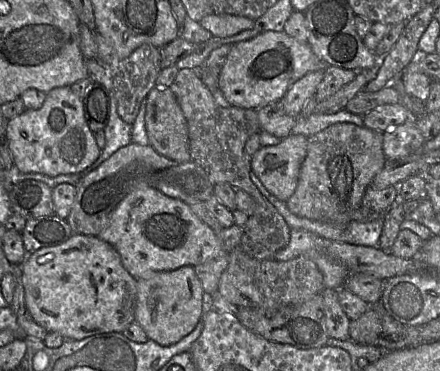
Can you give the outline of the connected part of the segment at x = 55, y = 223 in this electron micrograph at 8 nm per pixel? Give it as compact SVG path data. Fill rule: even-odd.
M55 214L37 219L27 219L21 232L27 254L43 247L59 245L72 235L73 232L67 220L61 219Z

